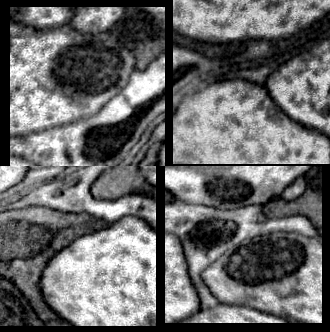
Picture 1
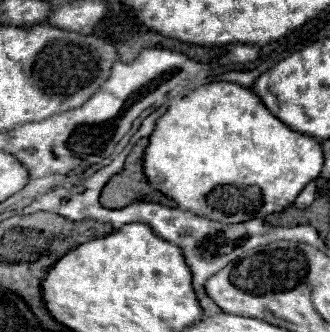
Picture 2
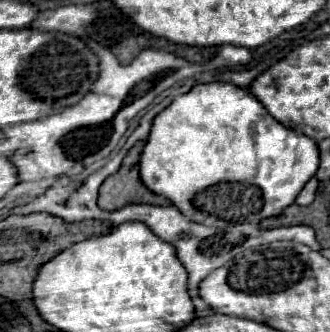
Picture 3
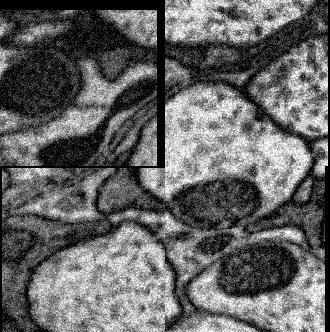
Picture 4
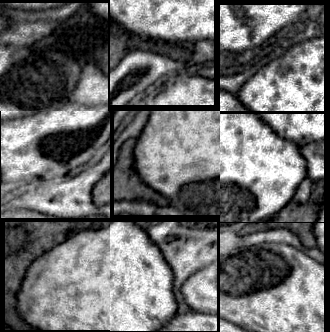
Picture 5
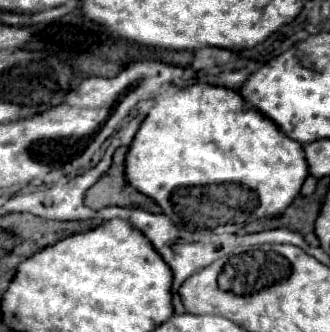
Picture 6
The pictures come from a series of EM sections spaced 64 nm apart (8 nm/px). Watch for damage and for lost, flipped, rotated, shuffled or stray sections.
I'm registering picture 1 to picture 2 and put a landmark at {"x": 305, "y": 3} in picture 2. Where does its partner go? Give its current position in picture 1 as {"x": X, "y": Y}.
{"x": 312, "y": 1}

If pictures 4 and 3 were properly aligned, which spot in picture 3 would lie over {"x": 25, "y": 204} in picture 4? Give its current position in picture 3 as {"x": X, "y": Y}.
{"x": 24, "y": 202}

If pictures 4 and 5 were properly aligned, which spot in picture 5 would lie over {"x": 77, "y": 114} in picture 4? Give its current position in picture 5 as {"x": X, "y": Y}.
{"x": 83, "y": 108}

